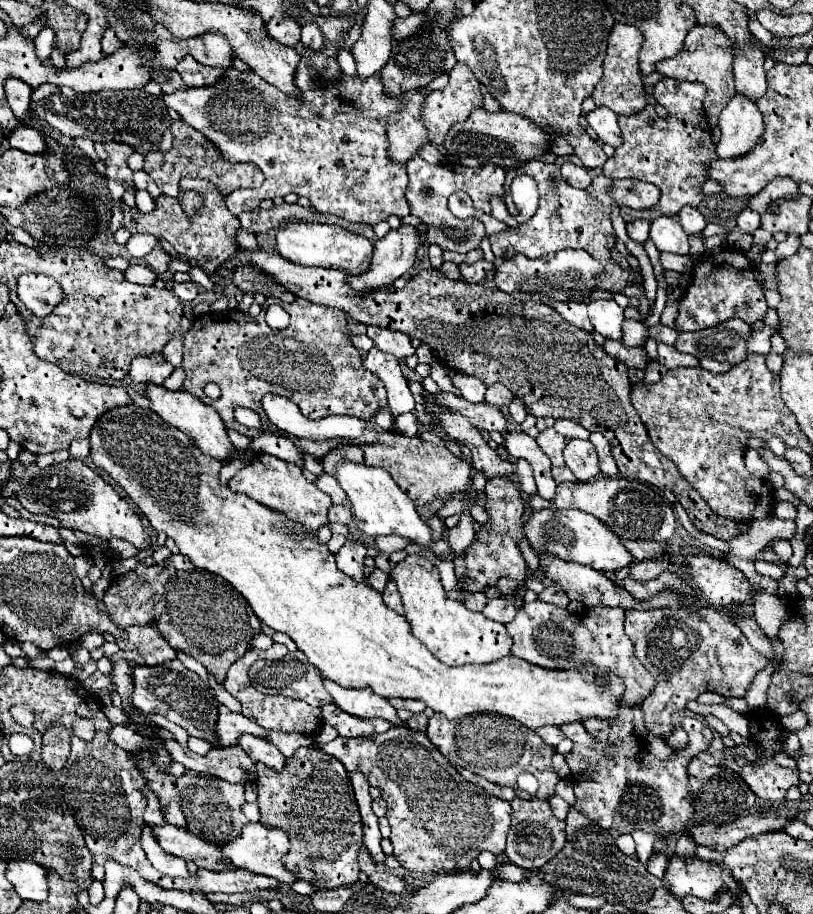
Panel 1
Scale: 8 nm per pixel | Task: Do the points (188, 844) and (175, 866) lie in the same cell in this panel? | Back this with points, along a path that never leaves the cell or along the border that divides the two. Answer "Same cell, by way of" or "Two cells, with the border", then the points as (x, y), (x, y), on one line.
Two cells, with the border (153, 826), (153, 834), (156, 835), (157, 842), (160, 842), (162, 849), (169, 854), (185, 859), (187, 862)

